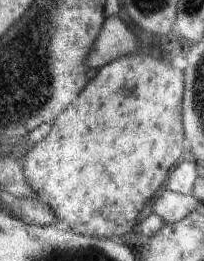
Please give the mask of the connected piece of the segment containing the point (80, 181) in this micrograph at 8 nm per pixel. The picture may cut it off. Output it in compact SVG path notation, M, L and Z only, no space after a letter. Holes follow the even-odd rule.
M166 47L160 48L161 53L151 51L149 55L145 55L143 51L119 57L113 63L101 67L99 75L95 75L85 85L83 93L77 99L73 99L73 103L63 113L55 117L49 134L42 141L29 147L22 157L23 175L29 181L29 187L33 187L41 202L53 209L53 215L67 230L84 236L97 238L119 236L125 240L137 227L139 211L143 210L141 207L150 205L154 197L165 187L170 171L187 157L188 147L181 117L184 72L173 65L172 58L177 52L173 47ZM91 99L93 99L93 139L91 139Z

